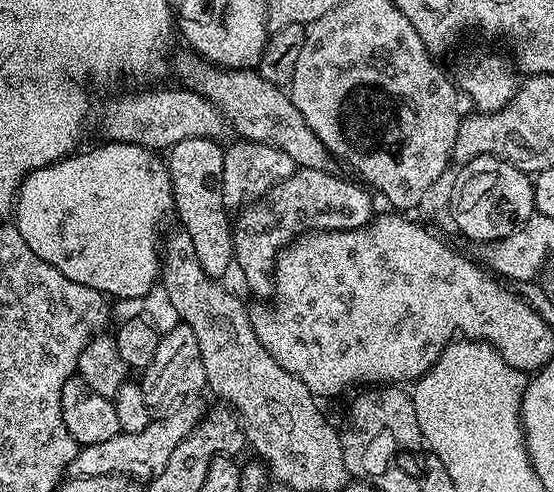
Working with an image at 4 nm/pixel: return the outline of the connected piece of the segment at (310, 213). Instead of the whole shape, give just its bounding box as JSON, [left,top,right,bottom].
[233,167,374,298]

